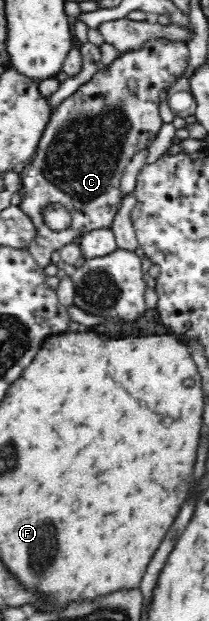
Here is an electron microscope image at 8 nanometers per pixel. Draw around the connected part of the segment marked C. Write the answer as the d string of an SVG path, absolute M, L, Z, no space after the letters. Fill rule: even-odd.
M167 38L149 39L145 41L141 47L134 48L131 51L127 51L125 54L118 55L118 57L115 58L113 62L109 63L109 65L99 66L97 74L94 74L89 81L85 82L85 85L81 85L81 87L79 87L79 90L76 93L71 94L70 97L61 102L57 108L53 109L50 120L42 133L40 142L38 143L38 148L36 149L36 153L33 156L32 161L19 169L19 172L21 173L21 182L18 193L22 197L22 201L19 206L21 211L24 211L31 218L35 229L37 229L34 238L31 240L31 243L28 243L27 248L29 253L32 254L32 256L36 259L36 262L42 268L45 268L50 263L51 253L53 253L53 251L60 250L61 247L67 245L68 243L77 242L81 236L85 235L85 233L89 233L89 231L99 228L112 227L116 219L115 215L117 215L117 211L119 211L119 208L121 207L121 201L123 198L120 196L120 179L123 177L124 170L131 162L131 159L133 159L133 157L135 157L141 149L145 149L151 144L157 133L159 133L161 125L164 123L163 120L161 120L161 117L159 117L159 105L157 105L160 101L159 95L161 95L161 92L165 90L167 91L171 88L181 76L185 75L185 69L188 69L190 60L191 50L185 43L170 41ZM52 203L59 203L71 212L71 225L69 225L68 229L63 229L63 231L53 231L45 225L40 213L46 205Z

